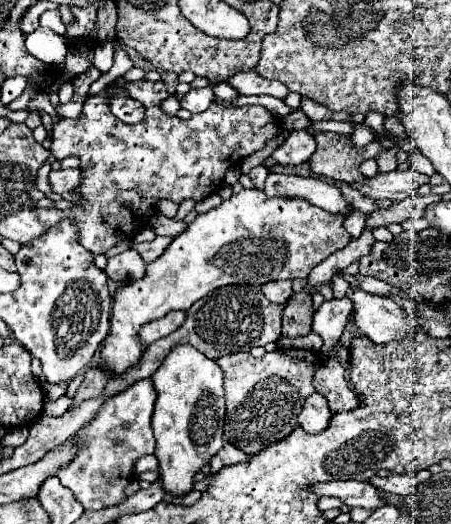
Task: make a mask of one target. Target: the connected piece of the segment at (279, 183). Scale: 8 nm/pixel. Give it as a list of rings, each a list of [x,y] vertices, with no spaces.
[[[271,171],[265,181],[263,191],[267,193],[267,197],[301,197],[331,213],[349,215],[353,211],[353,207],[349,203],[345,203],[343,195],[337,187],[323,183],[319,179],[311,179],[311,177],[279,175],[279,173]]]

